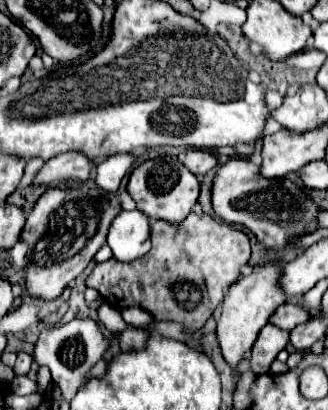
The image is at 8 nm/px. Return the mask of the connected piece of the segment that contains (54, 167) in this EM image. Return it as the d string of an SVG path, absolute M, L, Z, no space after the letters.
M66 151L62 155L48 159L44 167L38 171L34 183L38 185L78 183L78 181L86 181L94 169L96 169L96 161L88 159L88 155L80 151Z

